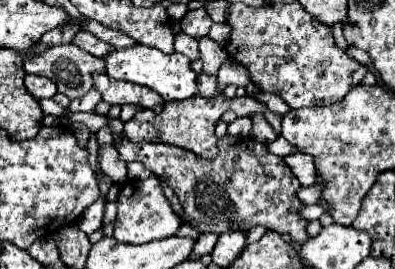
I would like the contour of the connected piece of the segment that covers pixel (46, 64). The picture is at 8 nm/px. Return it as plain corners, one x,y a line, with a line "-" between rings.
60,45
60,47
46,49
42,55
36,55
36,47
32,47
24,55
24,69
26,69
26,73
34,73
34,75
42,75
42,77
52,79
58,87
58,93
62,93
70,101
74,101
74,99
86,95
92,89
92,85
94,85
92,75
104,73
106,65
104,65
104,59
98,59
98,57
82,51
76,45

